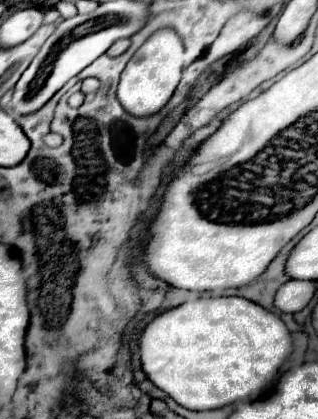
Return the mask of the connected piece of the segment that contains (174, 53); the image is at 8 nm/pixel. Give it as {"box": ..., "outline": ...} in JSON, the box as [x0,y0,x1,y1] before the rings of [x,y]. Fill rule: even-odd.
{"box":[117,27,185,117],"outline":[[[169,27],[157,29],[135,51],[135,55],[125,65],[125,71],[121,73],[121,81],[119,81],[119,89],[117,89],[119,103],[125,107],[125,111],[129,111],[131,115],[137,115],[137,117],[157,113],[171,99],[171,95],[181,79],[183,67],[185,67],[185,59],[183,59],[181,37],[177,33],[173,33],[173,29],[169,29]]]}

